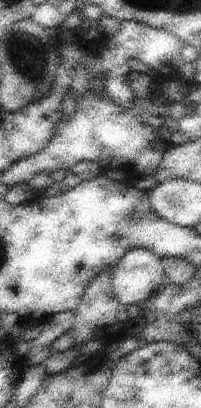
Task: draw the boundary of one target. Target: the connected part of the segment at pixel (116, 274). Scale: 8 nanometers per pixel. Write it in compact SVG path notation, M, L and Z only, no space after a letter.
M142 247L127 251L113 268L113 293L126 306L152 300L165 282L163 260Z

